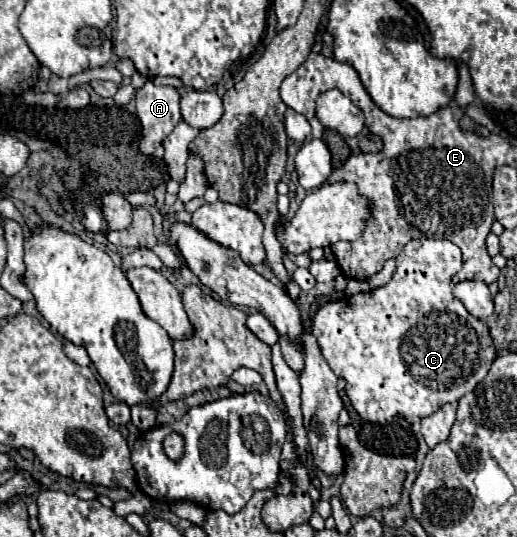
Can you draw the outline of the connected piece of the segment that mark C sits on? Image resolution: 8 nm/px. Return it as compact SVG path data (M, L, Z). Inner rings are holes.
M414 239L396 257L396 271L394 271L392 279L386 285L382 285L378 289L372 289L372 291L366 291L366 293L358 293L358 295L352 295L352 297L344 297L344 299L326 303L326 305L322 305L318 309L318 313L314 317L314 325L312 325L312 335L318 339L322 355L328 361L330 369L338 377L346 379L346 395L352 401L352 407L356 409L356 413L364 421L370 421L370 423L390 423L396 415L402 415L408 421L424 419L424 417L436 413L444 403L458 403L460 397L464 397L466 393L474 391L474 387L486 377L492 361L496 359L496 349L492 345L488 325L484 325L480 319L472 317L466 311L466 307L458 299L454 299L454 295L452 295L452 287L454 287L452 285L452 275L458 273L460 267L462 267L460 249L454 243L450 243L448 239L440 239L440 241L436 241L436 239Z

